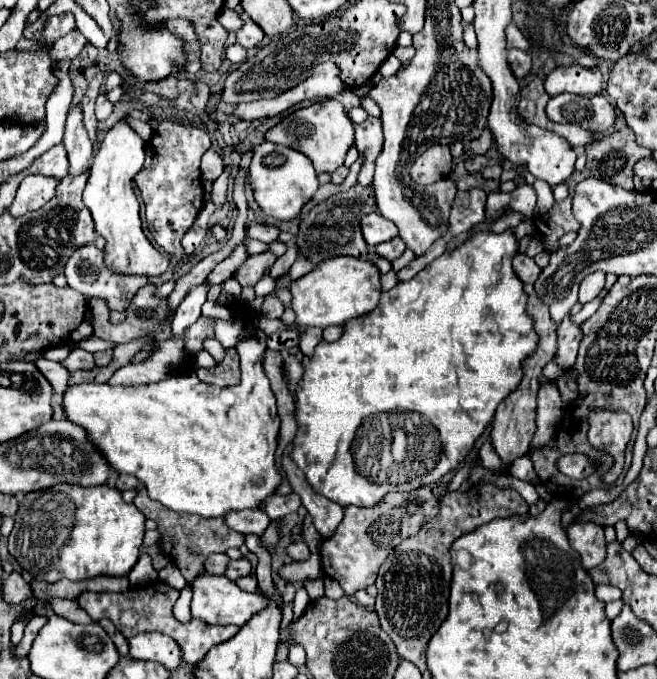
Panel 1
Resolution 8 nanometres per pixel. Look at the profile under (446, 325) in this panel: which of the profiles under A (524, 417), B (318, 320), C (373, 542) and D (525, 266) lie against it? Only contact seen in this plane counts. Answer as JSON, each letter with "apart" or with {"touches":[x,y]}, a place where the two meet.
{"A":{"touches":[527,356]},"B":{"touches":[367,314]},"C":{"touches":[385,496]},"D":{"touches":[514,269]}}

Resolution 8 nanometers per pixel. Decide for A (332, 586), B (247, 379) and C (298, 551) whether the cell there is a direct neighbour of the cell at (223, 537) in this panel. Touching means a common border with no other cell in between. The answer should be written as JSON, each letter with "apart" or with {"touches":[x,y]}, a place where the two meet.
{"A":"apart","B":{"touches":[173,510]},"C":"apart"}

